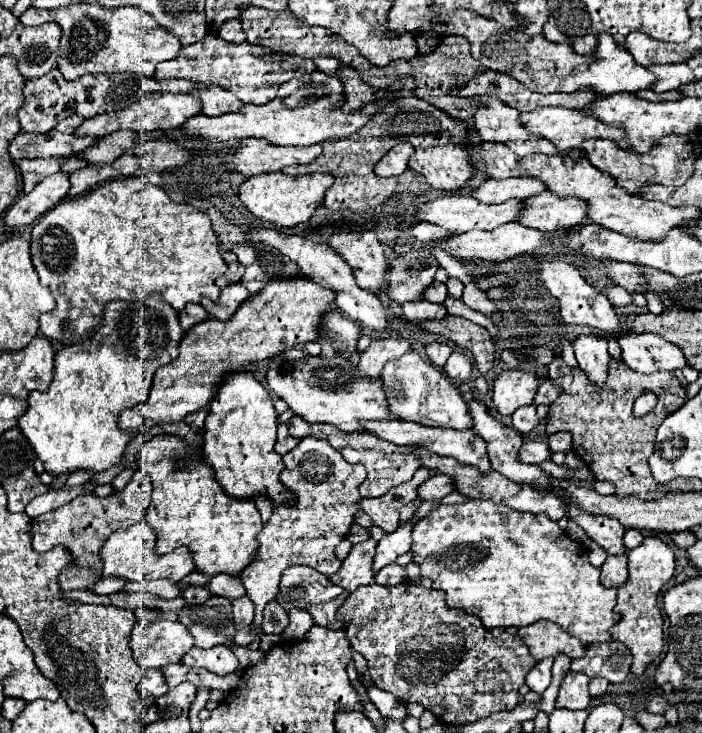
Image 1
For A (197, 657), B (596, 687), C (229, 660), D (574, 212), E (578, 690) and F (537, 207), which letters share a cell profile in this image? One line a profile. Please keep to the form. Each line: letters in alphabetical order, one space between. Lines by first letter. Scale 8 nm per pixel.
A C
B
D F
E

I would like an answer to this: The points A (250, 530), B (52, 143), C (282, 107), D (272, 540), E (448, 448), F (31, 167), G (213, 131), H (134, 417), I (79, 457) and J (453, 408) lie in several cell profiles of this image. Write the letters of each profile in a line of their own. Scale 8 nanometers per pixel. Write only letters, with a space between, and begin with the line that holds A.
A
B
C G
D
E
F
H
I
J

